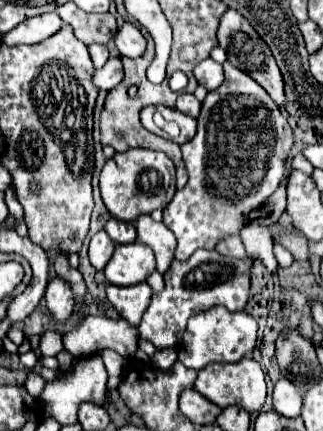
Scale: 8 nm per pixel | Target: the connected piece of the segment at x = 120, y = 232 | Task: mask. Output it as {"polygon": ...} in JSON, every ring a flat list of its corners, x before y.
{"polygon":[[111,218,111,220,105,224,105,232,111,236,111,240,113,240,115,244,131,244,131,242,137,238,135,224,131,224,131,222,121,222,121,220,115,220,115,218]]}

